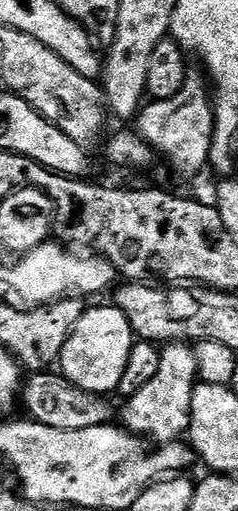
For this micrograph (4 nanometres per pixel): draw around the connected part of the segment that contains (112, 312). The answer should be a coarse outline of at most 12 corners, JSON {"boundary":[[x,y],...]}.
{"boundary":[[88,306],[58,370],[94,395],[119,390],[131,326],[119,307]]}

